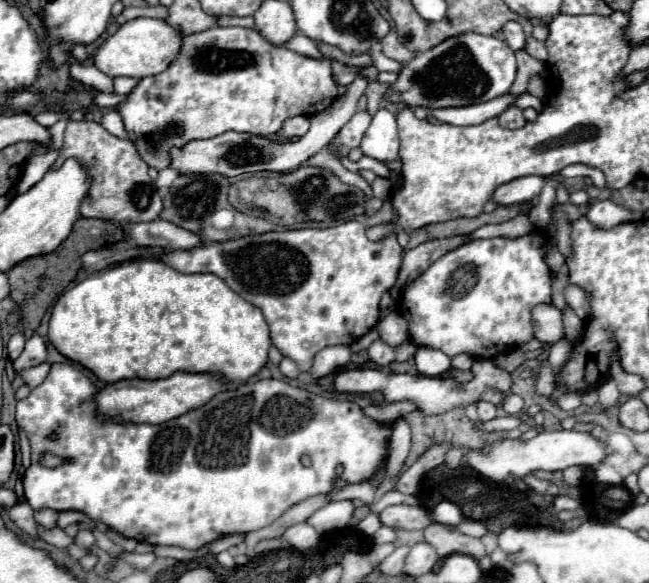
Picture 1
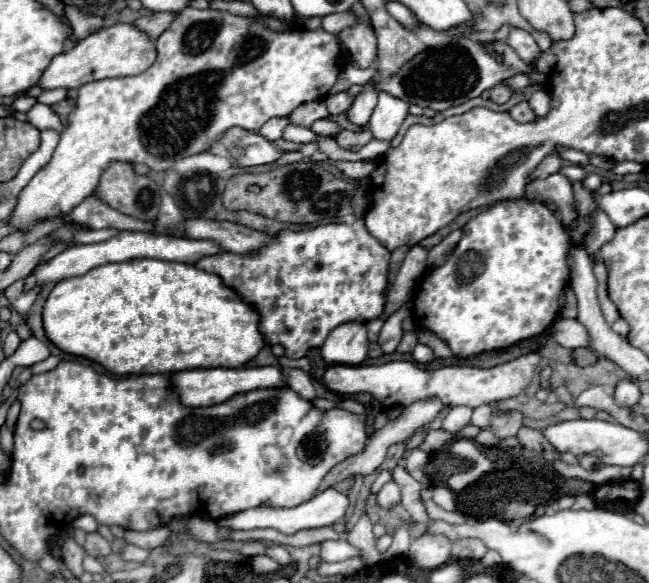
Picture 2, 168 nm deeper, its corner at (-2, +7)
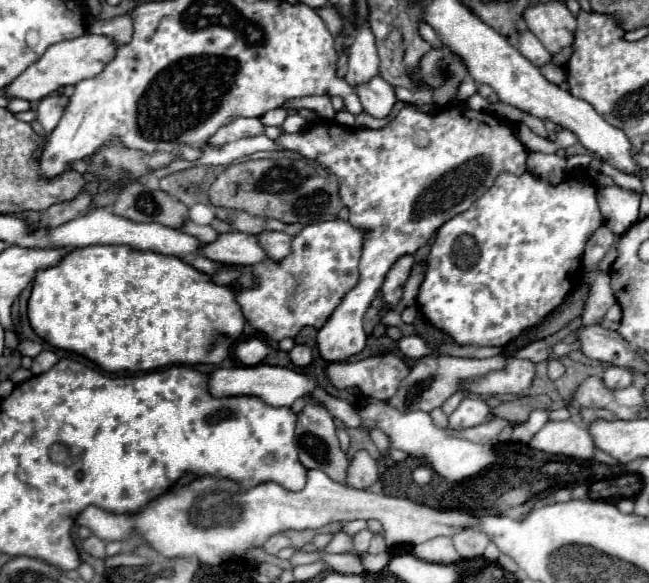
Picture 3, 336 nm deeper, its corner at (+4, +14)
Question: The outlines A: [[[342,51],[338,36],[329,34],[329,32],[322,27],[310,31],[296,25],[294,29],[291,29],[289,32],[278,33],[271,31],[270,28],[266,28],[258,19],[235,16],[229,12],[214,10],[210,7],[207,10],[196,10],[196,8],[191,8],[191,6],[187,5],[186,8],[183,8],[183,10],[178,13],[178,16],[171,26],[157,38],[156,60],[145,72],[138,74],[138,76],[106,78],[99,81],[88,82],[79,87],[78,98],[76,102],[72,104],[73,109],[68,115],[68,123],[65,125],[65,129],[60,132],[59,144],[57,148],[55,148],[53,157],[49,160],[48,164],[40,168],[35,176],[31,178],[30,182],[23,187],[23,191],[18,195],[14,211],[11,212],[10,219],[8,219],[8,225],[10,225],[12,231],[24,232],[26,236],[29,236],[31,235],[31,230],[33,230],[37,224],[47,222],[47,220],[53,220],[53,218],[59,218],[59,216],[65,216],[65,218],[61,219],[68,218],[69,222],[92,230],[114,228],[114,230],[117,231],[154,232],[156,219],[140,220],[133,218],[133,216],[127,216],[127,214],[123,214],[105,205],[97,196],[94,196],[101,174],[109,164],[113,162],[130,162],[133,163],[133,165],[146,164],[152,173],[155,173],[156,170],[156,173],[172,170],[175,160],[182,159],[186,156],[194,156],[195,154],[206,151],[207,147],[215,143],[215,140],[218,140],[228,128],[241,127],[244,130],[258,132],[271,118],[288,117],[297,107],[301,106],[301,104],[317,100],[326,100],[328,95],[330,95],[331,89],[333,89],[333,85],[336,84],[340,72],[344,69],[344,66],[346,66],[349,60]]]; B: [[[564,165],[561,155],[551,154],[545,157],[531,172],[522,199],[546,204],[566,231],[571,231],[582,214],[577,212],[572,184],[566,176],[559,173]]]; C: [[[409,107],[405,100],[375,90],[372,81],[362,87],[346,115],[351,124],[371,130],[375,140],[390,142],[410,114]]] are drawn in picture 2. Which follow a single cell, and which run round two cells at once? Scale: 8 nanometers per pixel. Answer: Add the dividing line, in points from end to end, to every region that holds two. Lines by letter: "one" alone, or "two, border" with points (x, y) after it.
A: two, border (93, 195), (85, 197), (68, 214), (68, 218)
B: two, border (558, 173), (552, 172), (547, 176), (529, 180)
C: two, border (378, 92), (376, 103), (370, 113), (366, 127)

